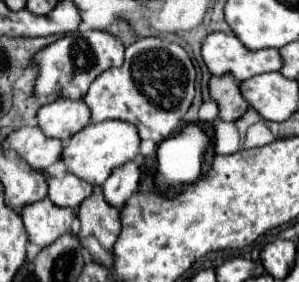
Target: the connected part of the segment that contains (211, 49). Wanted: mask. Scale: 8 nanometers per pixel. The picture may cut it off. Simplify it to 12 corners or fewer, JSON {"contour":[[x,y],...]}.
{"contour":[[213,32],[203,60],[237,82],[283,66],[279,50],[247,50],[235,34]]}

